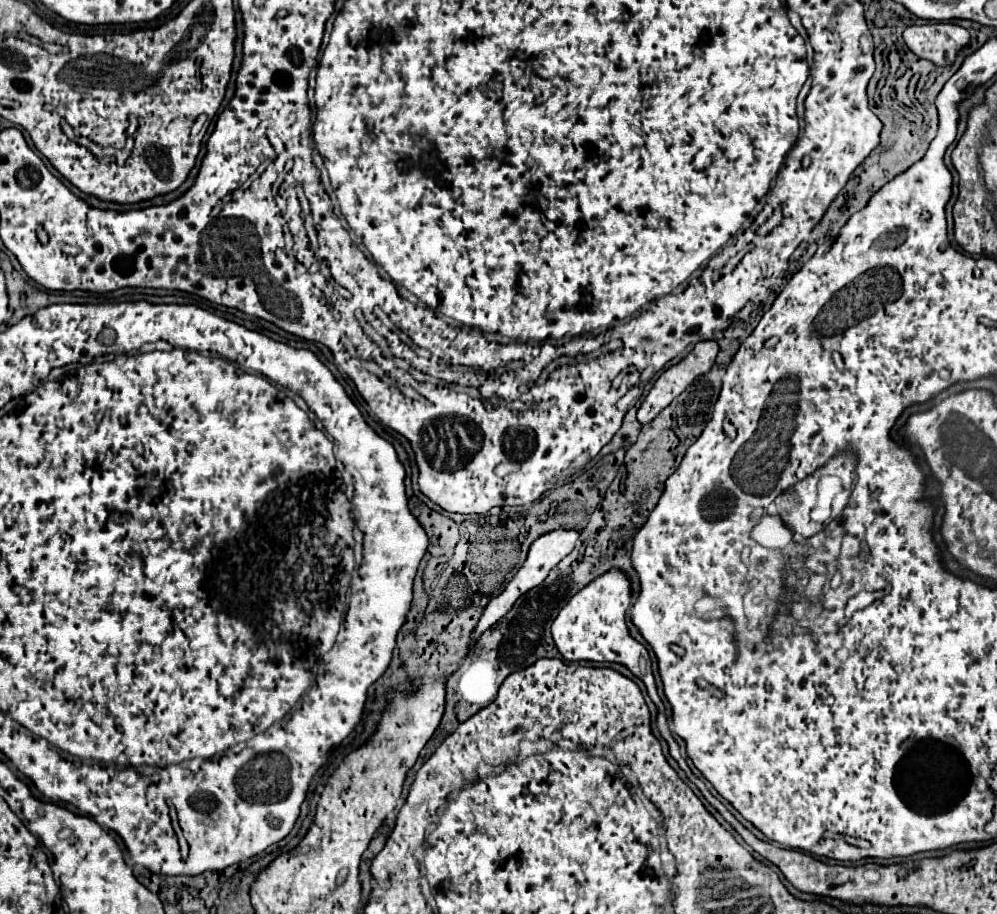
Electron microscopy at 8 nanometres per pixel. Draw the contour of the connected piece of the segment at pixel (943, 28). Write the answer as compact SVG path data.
M933 23L907 27L903 39L917 57L927 59L937 67L951 67L957 53L969 45L971 35L967 29L953 23Z

